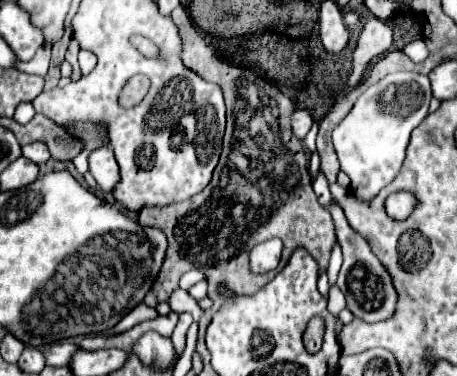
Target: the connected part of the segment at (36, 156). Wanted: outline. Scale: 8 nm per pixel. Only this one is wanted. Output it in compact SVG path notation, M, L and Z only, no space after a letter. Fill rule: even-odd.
M34 141L34 143L28 143L22 147L22 155L28 157L30 161L42 165L50 159L50 151L48 151L48 145L44 141Z

